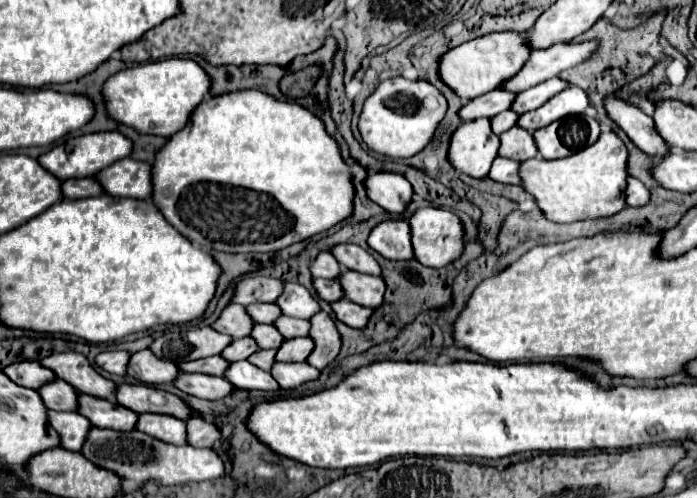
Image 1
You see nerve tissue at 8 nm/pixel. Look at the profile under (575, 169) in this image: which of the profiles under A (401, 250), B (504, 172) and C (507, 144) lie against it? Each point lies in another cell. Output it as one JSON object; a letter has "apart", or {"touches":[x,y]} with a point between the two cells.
{"A":"apart","B":{"touches":[519,174]},"C":{"touches":[529,158]}}

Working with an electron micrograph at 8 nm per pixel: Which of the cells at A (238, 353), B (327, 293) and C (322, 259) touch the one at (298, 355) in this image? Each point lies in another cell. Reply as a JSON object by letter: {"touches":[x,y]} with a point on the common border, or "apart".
{"A":"apart","B":"apart","C":"apart"}

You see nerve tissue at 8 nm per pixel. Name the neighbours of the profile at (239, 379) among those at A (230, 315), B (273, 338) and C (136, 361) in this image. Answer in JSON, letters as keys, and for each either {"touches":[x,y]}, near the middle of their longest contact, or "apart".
{"A":"apart","B":"apart","C":"apart"}

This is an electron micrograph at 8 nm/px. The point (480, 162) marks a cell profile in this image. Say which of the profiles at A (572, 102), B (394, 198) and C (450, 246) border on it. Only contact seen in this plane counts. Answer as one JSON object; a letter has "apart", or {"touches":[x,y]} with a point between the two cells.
{"A":"apart","B":"apart","C":"apart"}

